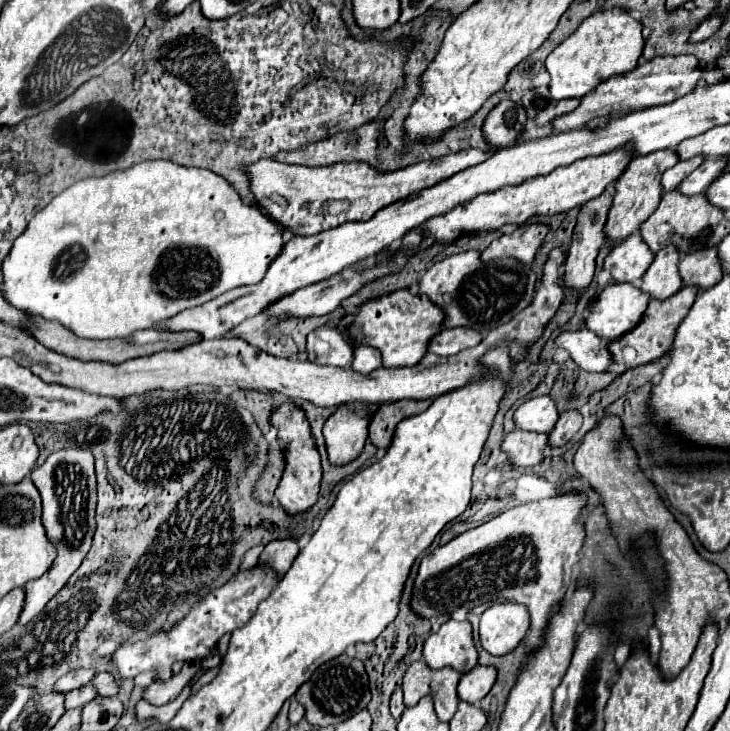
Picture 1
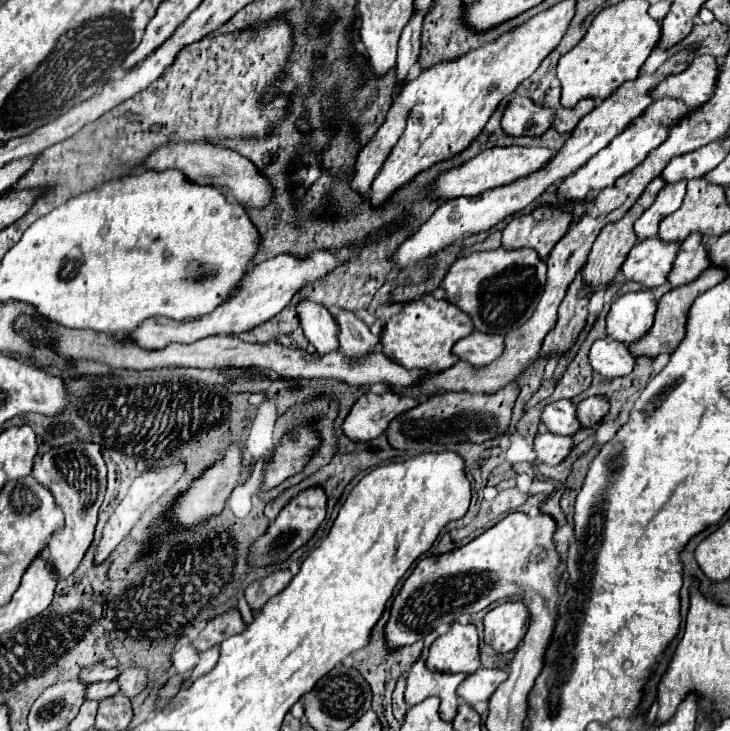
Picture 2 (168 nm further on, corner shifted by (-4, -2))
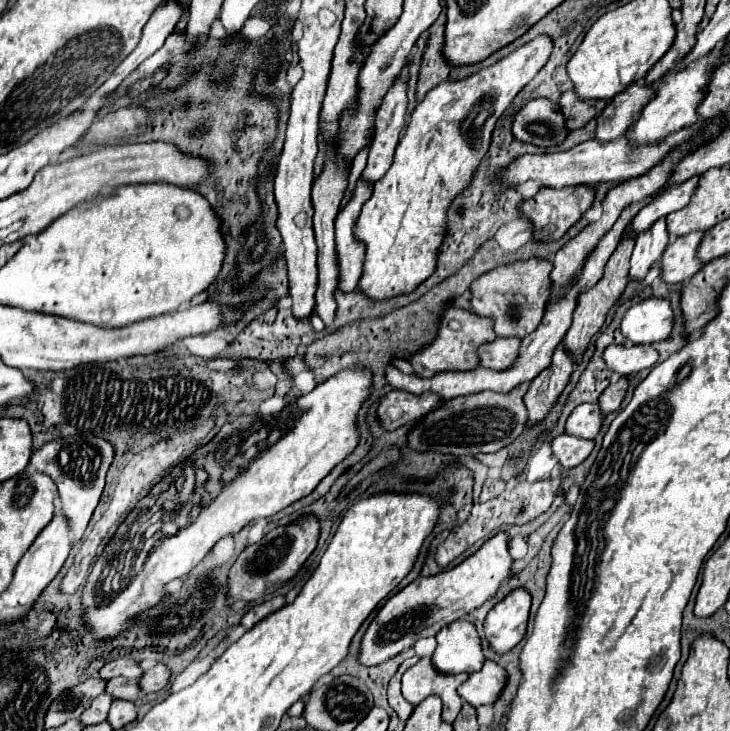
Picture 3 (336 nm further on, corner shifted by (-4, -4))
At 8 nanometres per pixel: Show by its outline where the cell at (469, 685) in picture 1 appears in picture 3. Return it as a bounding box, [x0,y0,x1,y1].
[460,660,506,704]

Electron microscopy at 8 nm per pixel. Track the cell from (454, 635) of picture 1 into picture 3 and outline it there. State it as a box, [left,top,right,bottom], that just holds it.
[432,620,484,674]

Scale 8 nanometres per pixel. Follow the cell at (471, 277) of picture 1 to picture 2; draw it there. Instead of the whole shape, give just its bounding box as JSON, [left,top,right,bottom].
[440,248,546,334]

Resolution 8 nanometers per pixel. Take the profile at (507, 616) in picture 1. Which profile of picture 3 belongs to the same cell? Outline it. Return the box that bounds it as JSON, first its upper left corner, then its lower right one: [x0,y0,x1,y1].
[484,588,530,652]

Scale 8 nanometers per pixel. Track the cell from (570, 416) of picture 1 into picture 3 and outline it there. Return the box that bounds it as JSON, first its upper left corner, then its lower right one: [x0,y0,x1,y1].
[598,376,628,414]

